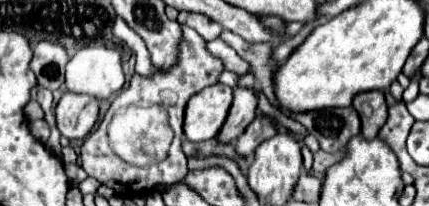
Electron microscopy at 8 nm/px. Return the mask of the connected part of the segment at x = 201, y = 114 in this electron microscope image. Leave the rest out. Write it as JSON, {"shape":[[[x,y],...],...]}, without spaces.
{"shape":[[[217,83],[195,93],[195,97],[187,101],[183,133],[189,141],[207,141],[217,135],[227,117],[231,93],[231,87]]]}

